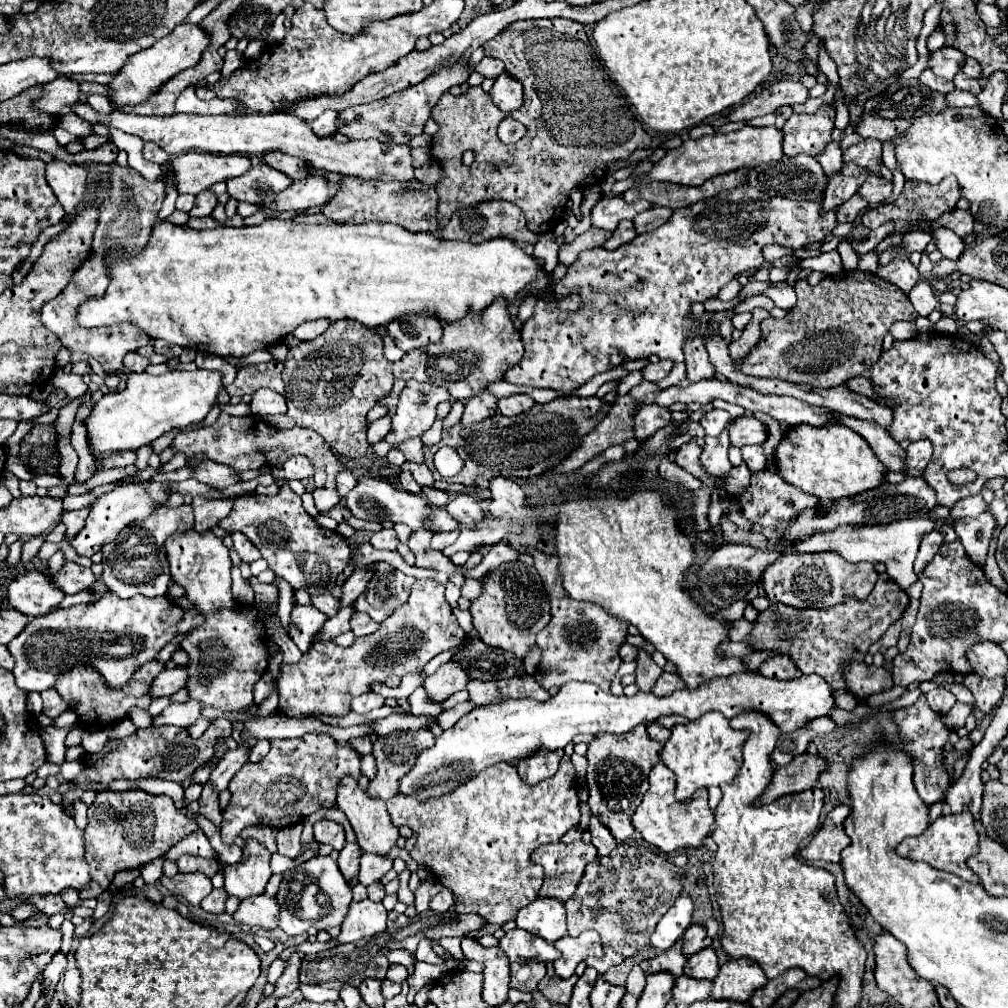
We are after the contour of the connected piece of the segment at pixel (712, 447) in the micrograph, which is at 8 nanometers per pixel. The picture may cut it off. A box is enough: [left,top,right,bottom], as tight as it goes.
[700,424,732,478]

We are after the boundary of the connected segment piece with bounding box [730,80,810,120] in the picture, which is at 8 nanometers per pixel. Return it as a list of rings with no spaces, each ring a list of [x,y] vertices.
[[[780,80],[764,88],[758,96],[750,98],[748,102],[740,104],[732,110],[730,120],[752,120],[754,116],[764,116],[770,112],[776,112],[780,106],[794,106],[806,102],[808,88],[802,82],[794,80]]]

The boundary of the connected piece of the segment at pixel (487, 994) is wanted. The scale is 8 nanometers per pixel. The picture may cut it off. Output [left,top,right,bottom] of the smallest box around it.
[462,936,510,1006]

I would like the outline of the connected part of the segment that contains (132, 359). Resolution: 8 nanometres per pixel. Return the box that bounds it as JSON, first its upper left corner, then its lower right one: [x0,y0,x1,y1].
[123,352,148,371]

